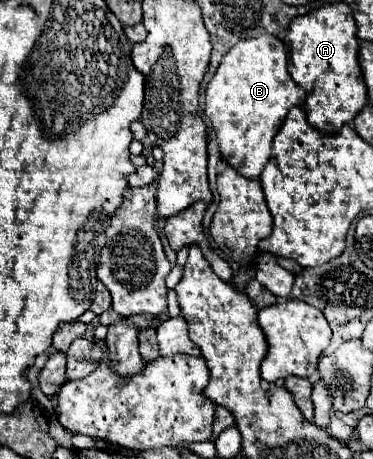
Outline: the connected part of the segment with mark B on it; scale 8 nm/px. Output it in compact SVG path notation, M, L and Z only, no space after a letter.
M259 35L227 51L205 91L205 115L215 129L221 159L247 179L257 179L271 159L271 141L291 107L305 101L305 91L289 77L283 41Z

